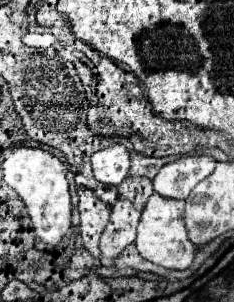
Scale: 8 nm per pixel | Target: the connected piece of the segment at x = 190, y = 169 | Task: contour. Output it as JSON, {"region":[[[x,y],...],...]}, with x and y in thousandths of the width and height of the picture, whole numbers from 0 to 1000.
{"region":[[[774,517],[748,536],[722,536],[679,556],[671,583],[654,589],[662,636],[705,656],[765,656],[791,662],[808,636],[885,589],[919,556],[919,523],[868,517]]]}

